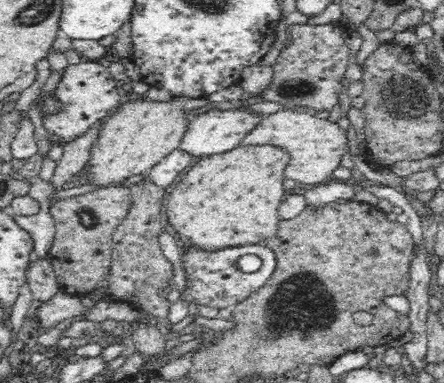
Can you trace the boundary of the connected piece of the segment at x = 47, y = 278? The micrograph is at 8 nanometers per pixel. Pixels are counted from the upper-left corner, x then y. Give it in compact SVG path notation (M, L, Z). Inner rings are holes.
M48 256L32 259L26 267L25 277L34 300L48 301L49 297L60 291L53 262Z

